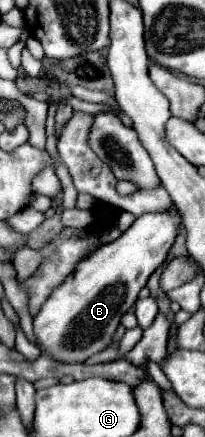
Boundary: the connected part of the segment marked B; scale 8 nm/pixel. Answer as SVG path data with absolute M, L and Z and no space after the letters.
M174 205L166 211L144 213L116 241L98 247L88 259L80 261L76 271L64 281L64 285L60 285L52 293L52 297L46 301L46 305L40 309L38 317L34 319L36 339L46 349L46 355L64 363L82 363L90 355L104 351L110 345L116 327L120 325L122 315L136 303L138 293L146 285L148 277L166 261L168 251L174 245L180 227L182 227L182 217Z

